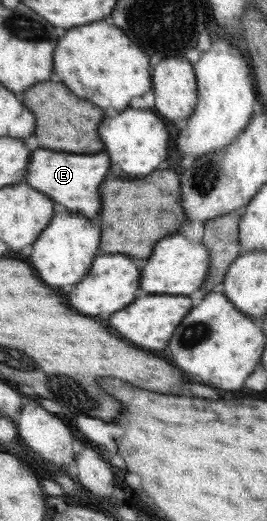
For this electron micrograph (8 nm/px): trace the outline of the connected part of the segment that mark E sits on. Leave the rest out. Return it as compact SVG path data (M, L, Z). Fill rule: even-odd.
M36 149L36 157L32 157L32 173L27 173L24 181L28 185L40 189L56 206L63 206L72 213L80 213L84 217L98 222L100 213L100 193L98 187L110 175L110 161L106 153L98 155L76 155L76 153L62 153L50 149Z

